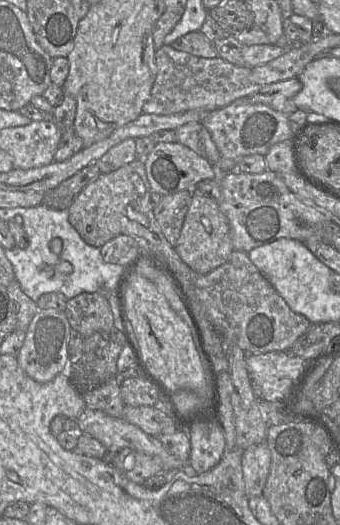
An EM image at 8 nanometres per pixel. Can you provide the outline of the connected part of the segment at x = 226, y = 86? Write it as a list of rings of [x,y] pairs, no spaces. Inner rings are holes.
[[[167,44],[156,50],[155,62],[157,76],[151,95],[142,107],[146,114],[171,115],[193,109],[214,111],[246,98],[262,87],[252,81],[252,68],[234,65],[220,57],[194,56]]]

